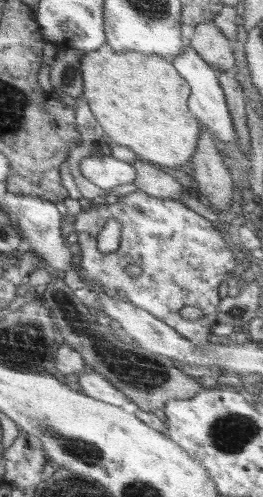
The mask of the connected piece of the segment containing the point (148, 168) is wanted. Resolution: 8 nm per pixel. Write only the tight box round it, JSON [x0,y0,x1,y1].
[131,160,189,199]

